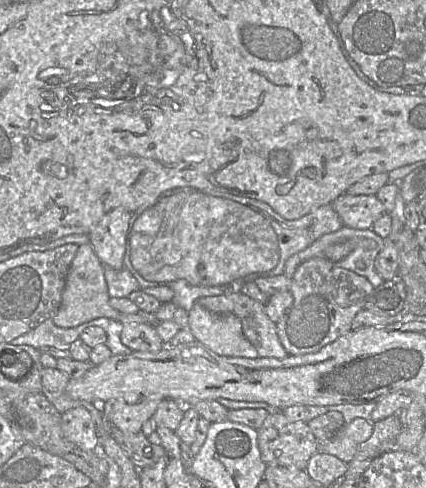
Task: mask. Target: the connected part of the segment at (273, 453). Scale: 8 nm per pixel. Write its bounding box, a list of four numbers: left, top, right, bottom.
[258,411,318,470]

